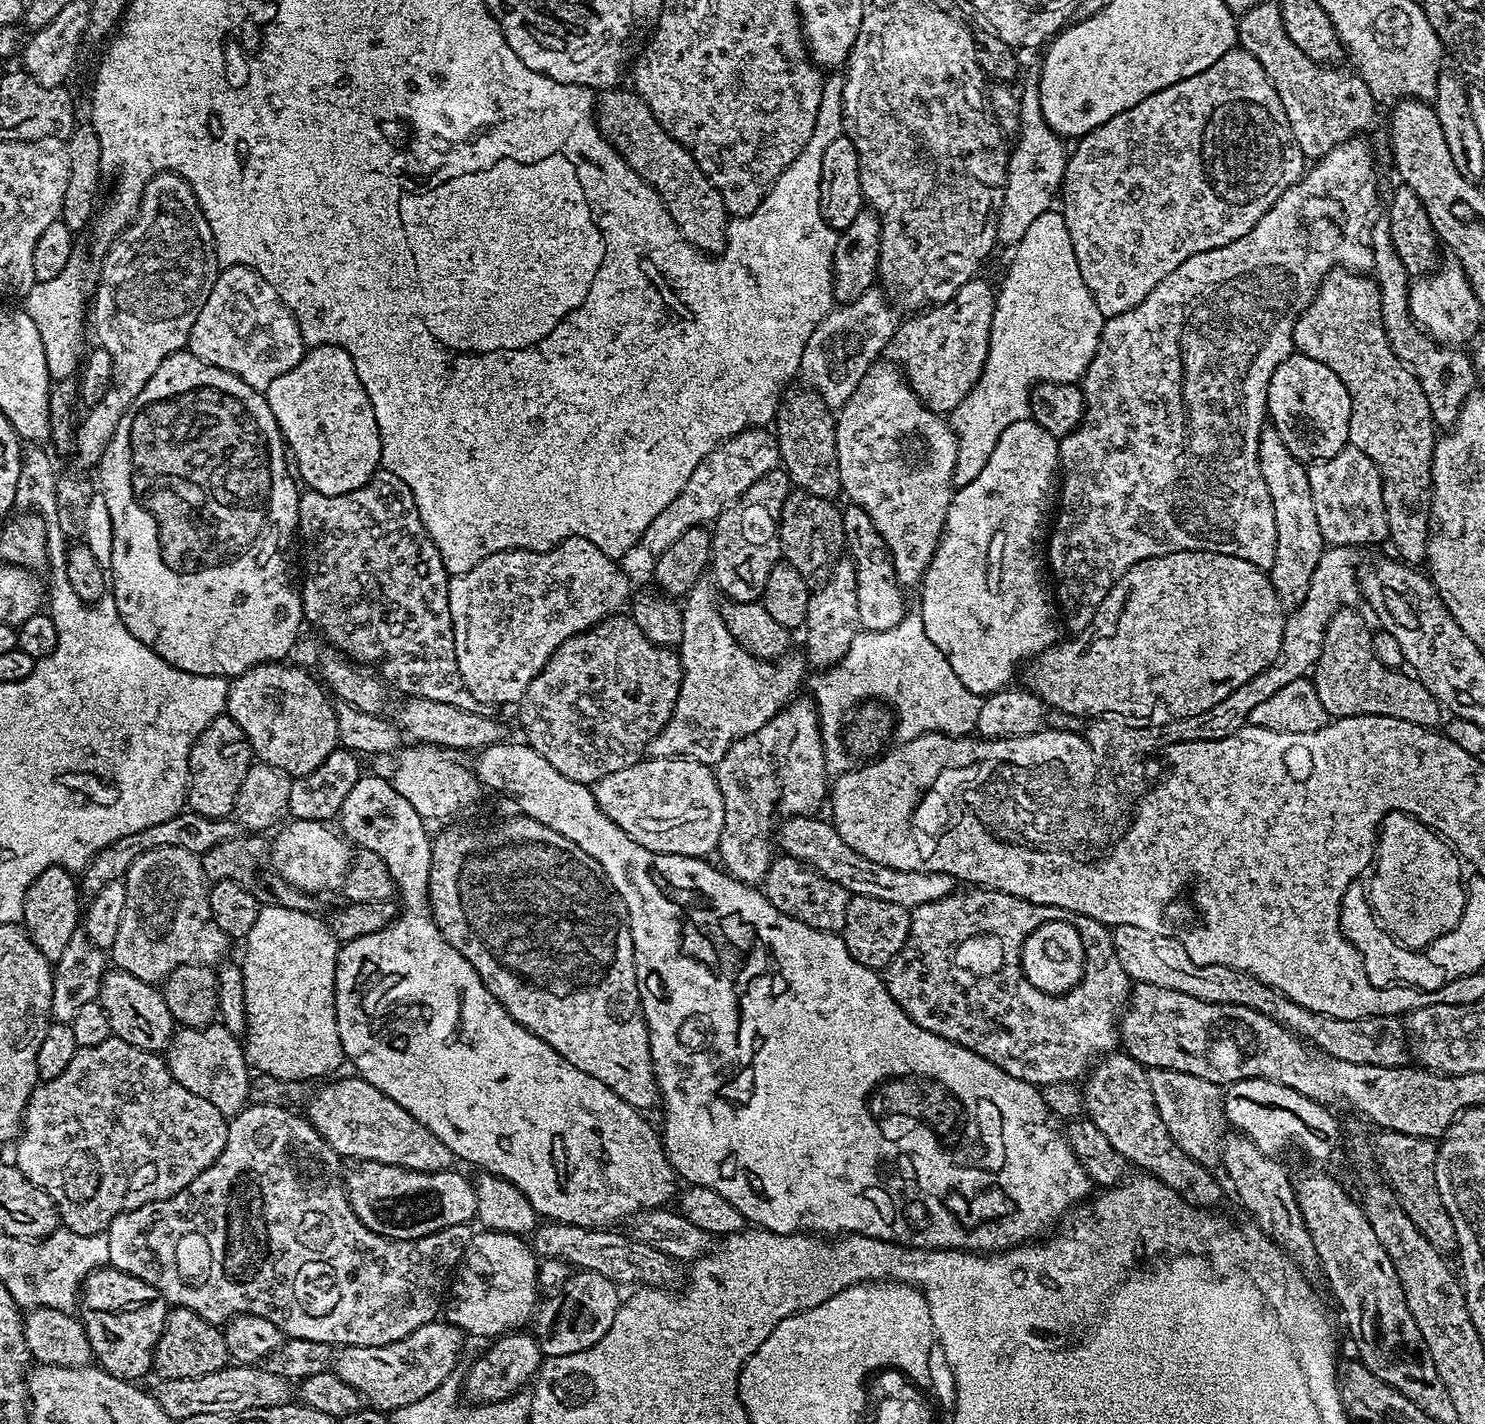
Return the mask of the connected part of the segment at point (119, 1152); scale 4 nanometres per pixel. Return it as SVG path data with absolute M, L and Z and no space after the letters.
M111 1035L106 1042L93 1048L77 1048L74 1058L70 1058L70 1066L58 1074L58 1078L37 1083L36 1089L30 1094L30 1102L24 1111L24 1127L20 1129L20 1138L15 1141L16 1157L14 1163L22 1174L34 1186L38 1186L56 1203L56 1210L63 1227L78 1234L98 1234L107 1229L109 1222L119 1212L129 1212L138 1206L146 1206L146 1202L158 1202L178 1194L202 1170L206 1170L222 1154L228 1137L228 1120L206 1098L198 1098L198 1094L190 1094L182 1082L178 1082L170 1074L167 1063L157 1053L138 1050L138 1046L130 1046L130 1042L122 1042L118 1037Z

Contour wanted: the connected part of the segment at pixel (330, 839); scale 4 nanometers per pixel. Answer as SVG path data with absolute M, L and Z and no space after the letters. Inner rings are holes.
M292 820L275 833L276 841L273 839L270 844L272 865L295 888L321 894L320 892L332 892L335 888L337 891L343 885L350 863L349 845L339 831L331 832L328 827L327 823L318 820Z

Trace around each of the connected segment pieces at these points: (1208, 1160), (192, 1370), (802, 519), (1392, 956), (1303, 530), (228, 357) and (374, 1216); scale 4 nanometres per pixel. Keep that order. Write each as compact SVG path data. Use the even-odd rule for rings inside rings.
M1165 1068L1148 1069L1150 1090L1154 1094L1154 1102L1158 1106L1158 1114L1162 1122L1166 1122L1167 1139L1173 1140L1175 1147L1190 1161L1197 1160L1196 1164L1205 1169L1215 1169L1220 1164L1220 1149L1222 1147L1222 1132L1216 1129L1216 1116L1212 1113L1212 1103L1217 1103L1217 1085L1206 1082L1202 1078L1194 1078L1190 1074L1182 1074Z
M169 1307L164 1329L152 1355L152 1372L158 1374L160 1380L202 1378L202 1374L214 1374L222 1370L229 1360L223 1331L217 1325L204 1320L189 1308Z
M800 489L790 492L786 502L783 503L779 528L781 557L785 563L794 566L812 586L819 586L828 580L833 566L841 559L846 548L845 527L842 526L843 511L836 506L831 500L820 499Z
M1360 868L1356 876L1348 876L1348 884L1344 884L1344 892L1340 892L1336 908L1336 932L1340 932L1340 940L1360 956L1360 972L1364 972L1364 984L1368 988L1376 988L1380 992L1416 992L1416 996L1440 996L1446 988L1452 988L1452 976L1444 976L1440 980L1440 968L1432 964L1432 952L1424 956L1424 952L1400 952L1400 948L1392 948L1388 944L1388 928L1376 920L1376 912L1372 908L1372 882L1366 878L1366 868Z
M1265 426L1262 430L1258 442L1258 466L1262 470L1262 482L1266 482L1266 490L1270 490L1270 502L1274 506L1276 545L1274 566L1267 569L1268 581L1274 586L1281 606L1291 610L1306 598L1310 578L1314 578L1318 558L1322 558L1326 543L1315 518L1308 469L1298 458L1294 458L1294 454L1290 454L1290 450L1286 450L1282 434L1278 434L1274 427Z
M233 264L219 273L210 290L210 298L202 306L194 326L190 330L187 351L210 366L218 366L246 382L246 386L257 390L267 390L274 378L282 378L304 357L306 345L298 322L292 311L280 301L274 286L266 282L253 268L245 264Z
M358 1160L351 1165L345 1176L342 1176L344 1191L348 1193L348 1201L356 1217L379 1236L387 1236L389 1240L417 1240L423 1236L434 1234L446 1226L472 1224L476 1220L476 1189L471 1179L467 1180L457 1170L443 1172L419 1172L402 1166L394 1166L386 1162L370 1162Z

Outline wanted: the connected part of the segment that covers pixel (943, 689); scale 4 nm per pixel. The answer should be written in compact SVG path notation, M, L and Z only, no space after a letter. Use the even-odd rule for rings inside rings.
M916 610L905 611L902 622L890 630L861 630L842 659L817 676L812 686L812 698L819 714L826 768L836 776L852 766L851 753L844 746L844 723L846 716L863 702L886 701L894 713L895 739L900 742L913 740L927 732L945 732L948 736L975 733L978 710L984 705L981 696L962 686L942 650L930 642L930 634L926 634L926 626Z

